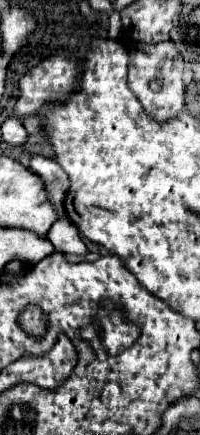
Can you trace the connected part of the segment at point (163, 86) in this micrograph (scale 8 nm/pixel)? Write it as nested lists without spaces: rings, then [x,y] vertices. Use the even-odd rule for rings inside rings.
[[[160,42],[160,44],[140,44],[130,50],[128,66],[128,86],[142,102],[144,112],[156,120],[166,122],[176,118],[176,114],[184,106],[184,58],[176,46],[176,42]]]

